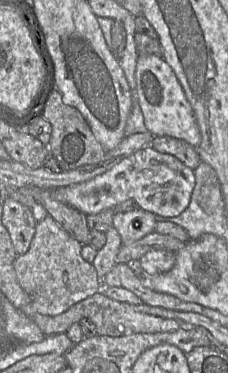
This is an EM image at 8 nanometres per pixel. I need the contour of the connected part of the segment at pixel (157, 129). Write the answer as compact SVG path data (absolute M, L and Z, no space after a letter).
M138 55L135 80L138 102L147 131L154 137L169 136L181 139L197 148L201 142L201 133L194 111L174 71L164 58L157 55Z

